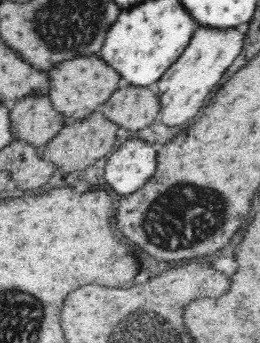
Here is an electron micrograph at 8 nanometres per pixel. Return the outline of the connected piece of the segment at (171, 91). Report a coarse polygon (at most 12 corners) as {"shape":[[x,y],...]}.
{"shape":[[202,27],[153,86],[160,121],[196,117],[244,33]]}

